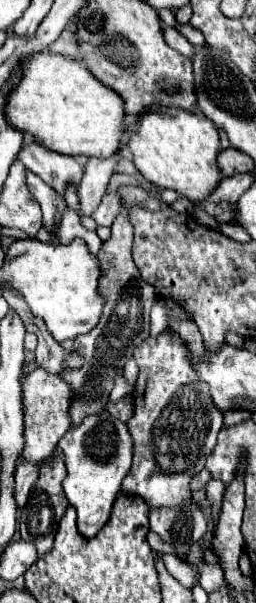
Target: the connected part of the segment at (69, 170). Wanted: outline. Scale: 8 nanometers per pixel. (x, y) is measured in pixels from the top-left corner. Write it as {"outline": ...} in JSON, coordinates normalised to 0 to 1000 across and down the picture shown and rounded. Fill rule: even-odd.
{"outline":[[[145,234],[90,240],[82,250],[66,254],[66,264],[113,284],[152,290],[230,323],[254,320],[254,310],[262,310],[270,300],[293,300],[293,303],[316,300],[324,277],[285,260],[223,257],[223,250],[199,250]]]}

